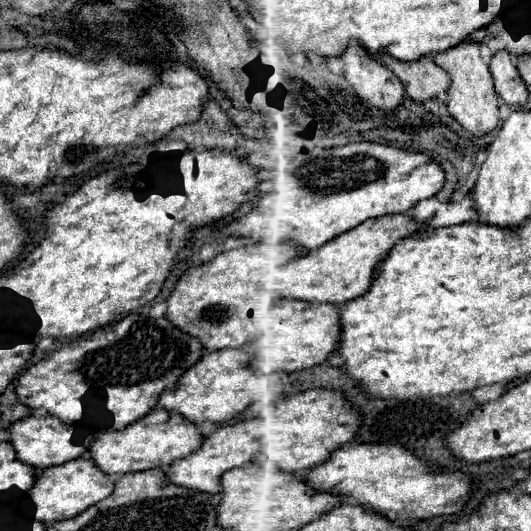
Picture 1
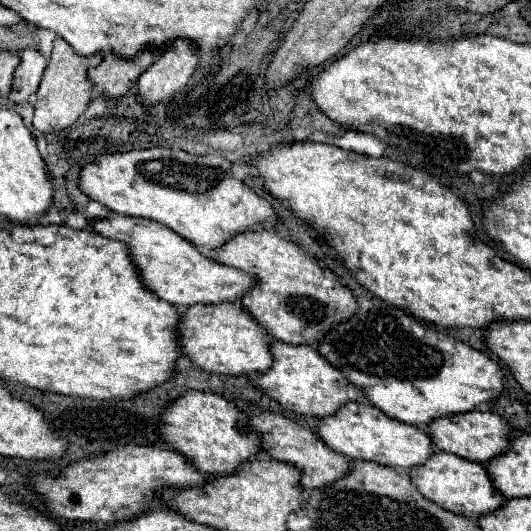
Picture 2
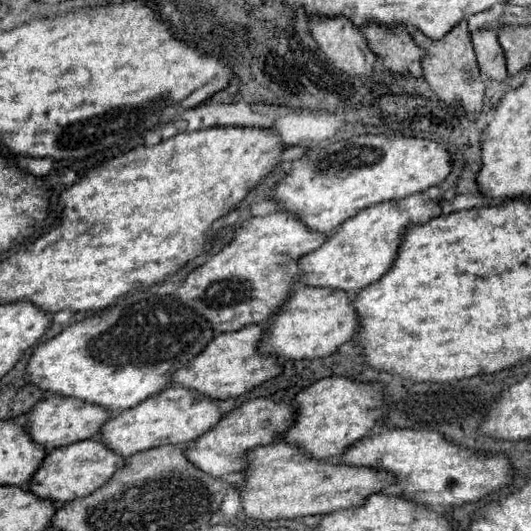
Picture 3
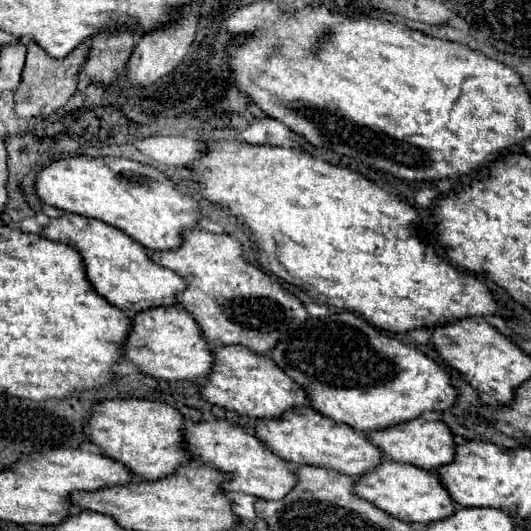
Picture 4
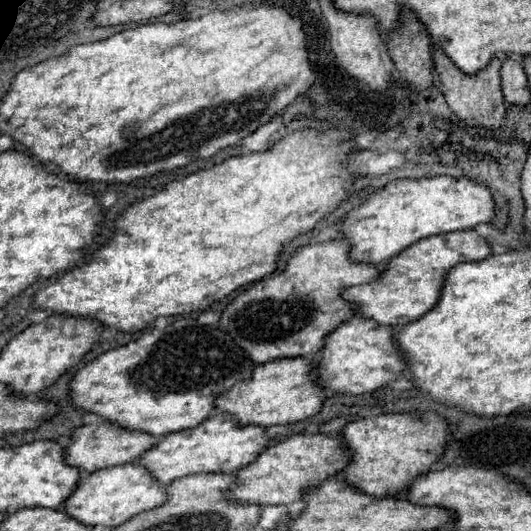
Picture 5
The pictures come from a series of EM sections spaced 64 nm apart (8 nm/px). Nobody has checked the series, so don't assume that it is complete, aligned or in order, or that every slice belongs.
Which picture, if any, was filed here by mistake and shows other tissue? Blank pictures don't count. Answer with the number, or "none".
none

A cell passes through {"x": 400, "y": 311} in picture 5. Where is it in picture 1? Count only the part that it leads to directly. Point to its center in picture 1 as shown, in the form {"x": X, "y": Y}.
{"x": 342, "y": 271}

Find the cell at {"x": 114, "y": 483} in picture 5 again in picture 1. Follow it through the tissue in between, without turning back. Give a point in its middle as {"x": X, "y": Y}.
{"x": 63, "y": 491}

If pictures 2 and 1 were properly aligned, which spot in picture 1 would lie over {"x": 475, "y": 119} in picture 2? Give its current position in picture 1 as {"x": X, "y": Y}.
{"x": 55, "y": 123}

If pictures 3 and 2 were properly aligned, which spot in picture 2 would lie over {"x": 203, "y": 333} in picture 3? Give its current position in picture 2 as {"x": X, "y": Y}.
{"x": 319, "y": 346}

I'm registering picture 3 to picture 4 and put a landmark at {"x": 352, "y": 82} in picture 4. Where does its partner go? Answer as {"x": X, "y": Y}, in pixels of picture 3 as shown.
{"x": 142, "y": 59}

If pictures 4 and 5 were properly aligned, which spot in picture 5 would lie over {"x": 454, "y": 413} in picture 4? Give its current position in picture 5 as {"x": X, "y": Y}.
{"x": 59, "y": 416}

